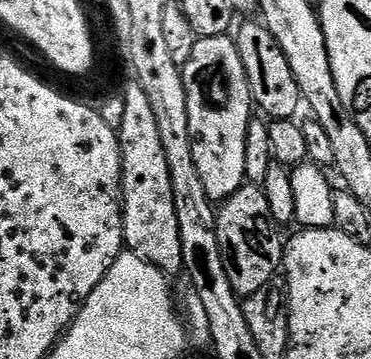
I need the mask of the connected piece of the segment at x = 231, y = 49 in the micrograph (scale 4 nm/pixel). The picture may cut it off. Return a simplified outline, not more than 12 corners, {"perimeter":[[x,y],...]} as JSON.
{"perimeter":[[238,43],[182,65],[193,162],[222,202],[247,180],[253,101]]}

